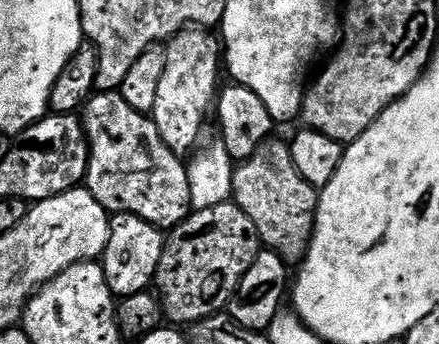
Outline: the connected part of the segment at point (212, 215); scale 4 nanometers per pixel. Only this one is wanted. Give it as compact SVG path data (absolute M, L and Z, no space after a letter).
M230 202L190 212L183 223L166 235L163 258L159 258L155 292L161 301L164 319L173 326L192 326L203 318L224 313L228 309L229 299L237 292L243 274L251 270L251 262L255 262L262 251L263 245L259 230L255 230L255 222L243 214L238 204Z

